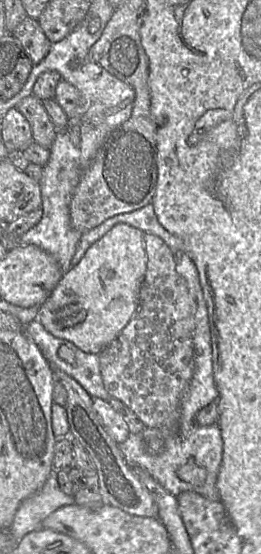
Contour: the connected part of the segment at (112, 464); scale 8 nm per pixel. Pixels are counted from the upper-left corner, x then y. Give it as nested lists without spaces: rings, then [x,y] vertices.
[[[54,369],[54,378],[64,386],[68,394],[66,406],[70,426],[68,438],[83,446],[94,462],[104,503],[130,515],[157,518],[159,512],[155,500],[141,482],[138,470],[126,462],[119,444],[106,431],[101,417],[93,407],[93,397],[75,379],[63,371]]]

